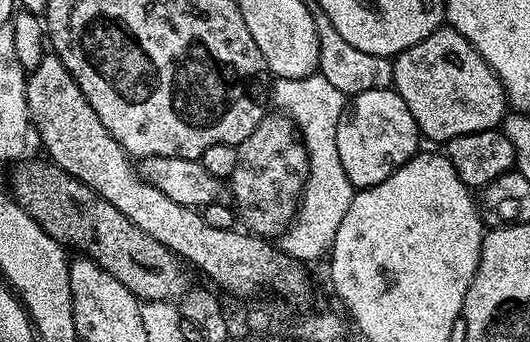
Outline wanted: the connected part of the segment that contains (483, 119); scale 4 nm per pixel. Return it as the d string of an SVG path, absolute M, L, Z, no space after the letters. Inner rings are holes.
M447 25L440 26L434 34L410 45L401 55L392 59L392 87L402 97L402 101L406 101L410 113L414 113L414 121L421 136L425 140L433 139L440 145L466 133L499 128L510 107L504 86L500 84L500 79L492 72L490 65L476 52L474 45L470 45L465 35Z

